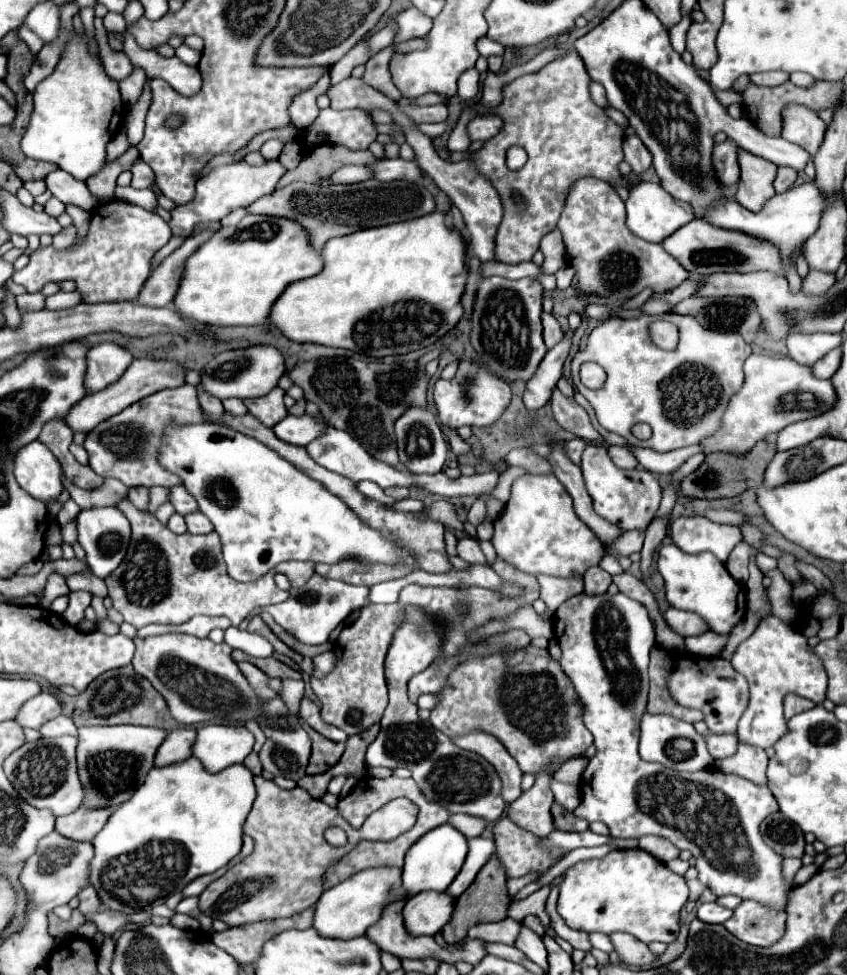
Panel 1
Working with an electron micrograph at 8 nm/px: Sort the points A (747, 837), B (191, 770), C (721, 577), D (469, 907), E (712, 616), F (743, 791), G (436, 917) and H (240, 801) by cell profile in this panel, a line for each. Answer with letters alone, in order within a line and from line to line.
A F
B H
C E
D
G

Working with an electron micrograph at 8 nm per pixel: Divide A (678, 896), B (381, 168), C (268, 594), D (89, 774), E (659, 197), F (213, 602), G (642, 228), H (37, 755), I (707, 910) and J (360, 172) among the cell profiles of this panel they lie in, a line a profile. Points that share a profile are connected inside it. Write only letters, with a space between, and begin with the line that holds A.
A
B
C F
D
E G
H
I
J

